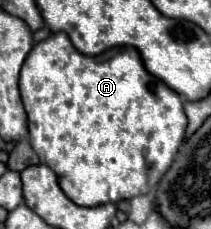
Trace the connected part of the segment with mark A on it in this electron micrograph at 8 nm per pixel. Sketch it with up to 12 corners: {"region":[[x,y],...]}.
{"region":[[134,46],[24,60],[28,140],[74,204],[150,194],[180,94]]}

